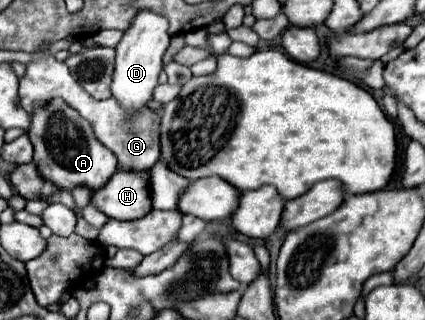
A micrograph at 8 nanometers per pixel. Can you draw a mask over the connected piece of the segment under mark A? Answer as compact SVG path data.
M62 98L34 106L30 116L28 138L34 146L34 162L42 174L58 184L64 190L86 184L90 190L96 190L108 182L108 178L118 170L116 156L96 138L90 122L86 122L74 108L66 106Z

